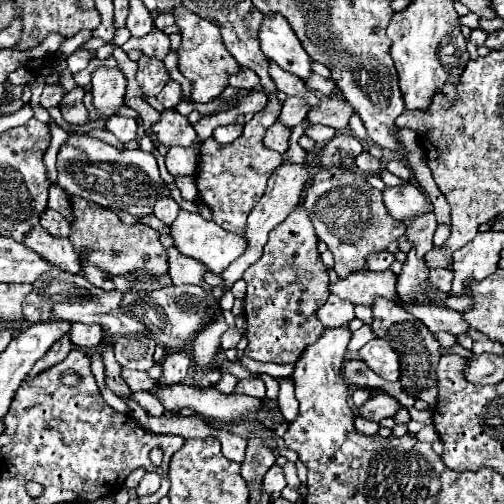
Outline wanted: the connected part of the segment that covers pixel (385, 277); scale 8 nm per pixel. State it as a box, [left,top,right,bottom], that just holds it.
[329,270,397,306]

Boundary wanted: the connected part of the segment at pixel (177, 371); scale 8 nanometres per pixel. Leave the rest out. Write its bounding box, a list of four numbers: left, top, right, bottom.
[163,350,191,384]

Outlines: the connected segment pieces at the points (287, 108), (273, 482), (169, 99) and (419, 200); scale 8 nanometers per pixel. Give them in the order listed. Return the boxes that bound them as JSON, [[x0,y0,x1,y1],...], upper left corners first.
[[279,96,311,128],[263,466,287,492],[157,80,181,108],[383,182,431,220]]

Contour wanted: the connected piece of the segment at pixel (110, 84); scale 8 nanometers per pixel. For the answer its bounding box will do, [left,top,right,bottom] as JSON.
[91,68,127,120]

